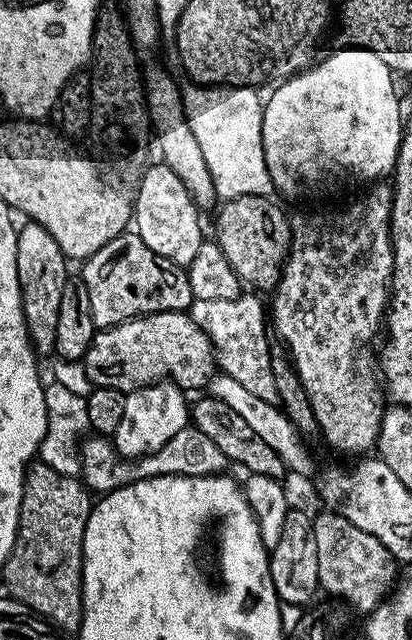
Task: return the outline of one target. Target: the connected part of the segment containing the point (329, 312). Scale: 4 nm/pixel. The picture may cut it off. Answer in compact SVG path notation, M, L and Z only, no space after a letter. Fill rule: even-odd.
M377 182L366 196L353 200L342 212L305 212L302 216L293 216L289 221L291 237L289 250L285 257L285 263L281 265L281 274L277 277L277 287L272 289L273 308L271 304L271 328L277 331L277 336L289 347L289 356L293 359L293 368L297 371L297 380L309 399L309 408L325 435L325 440L333 448L341 452L361 452L357 454L369 454L377 447L377 435L381 429L381 417L383 415L383 384L378 373L369 365L365 357L365 347L377 336L377 331L382 331L383 321L387 316L387 305L391 300L391 285L393 283L393 243L389 237L389 219L391 218L391 202L393 190L388 183Z

